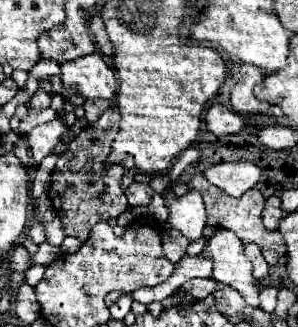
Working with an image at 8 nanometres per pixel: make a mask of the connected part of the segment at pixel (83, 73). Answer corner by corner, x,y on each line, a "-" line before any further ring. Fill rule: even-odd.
97,52
61,64
61,80
83,98
113,98
117,94
117,78

